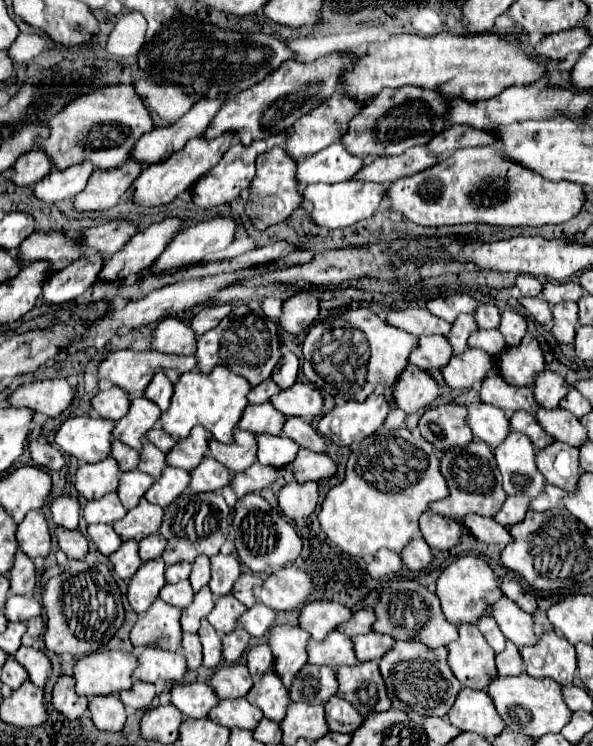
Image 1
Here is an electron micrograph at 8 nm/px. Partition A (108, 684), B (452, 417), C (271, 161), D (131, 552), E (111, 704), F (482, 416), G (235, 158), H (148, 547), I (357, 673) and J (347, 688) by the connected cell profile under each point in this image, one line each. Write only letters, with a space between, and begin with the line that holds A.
A
B
C
D
E
F
G
H
I J

